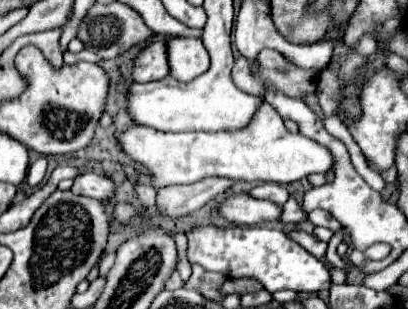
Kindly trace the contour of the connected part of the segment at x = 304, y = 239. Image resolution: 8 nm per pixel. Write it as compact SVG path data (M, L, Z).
M295 230L287 233L287 236L289 236L291 240L295 240L299 246L303 246L307 252L311 252L315 258L321 258L321 256L325 256L327 242L321 242L321 240L319 240L319 238L315 238L313 234Z

